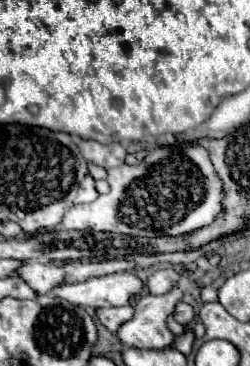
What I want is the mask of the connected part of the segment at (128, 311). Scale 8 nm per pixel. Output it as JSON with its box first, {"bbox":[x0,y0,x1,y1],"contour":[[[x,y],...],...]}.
{"bbox":[96,306,134,334],"contour":[[[120,306],[120,308],[100,308],[96,310],[98,312],[98,318],[100,322],[112,332],[116,334],[116,330],[128,322],[132,316],[134,316],[134,308],[132,306]]]}

